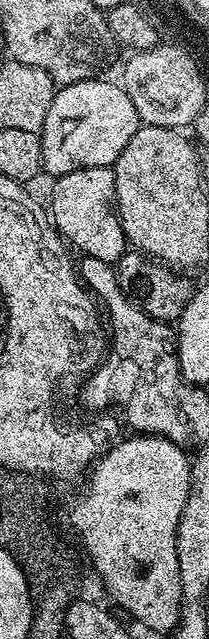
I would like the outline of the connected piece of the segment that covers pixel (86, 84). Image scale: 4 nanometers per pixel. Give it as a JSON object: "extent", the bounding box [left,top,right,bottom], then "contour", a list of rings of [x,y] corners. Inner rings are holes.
{"extent":[41,78,141,178],"contour":[[[92,78],[89,80],[82,80],[81,82],[73,82],[72,84],[62,85],[56,91],[53,102],[49,106],[49,114],[45,116],[45,126],[43,127],[41,154],[43,155],[44,173],[48,172],[51,178],[58,178],[65,174],[73,174],[73,170],[81,170],[82,168],[111,168],[114,165],[115,159],[121,154],[121,150],[125,150],[125,146],[129,146],[129,138],[133,138],[133,134],[141,127],[141,121],[137,110],[133,106],[133,102],[129,98],[129,94],[125,94],[125,90],[118,83],[110,84],[104,78]]]}

